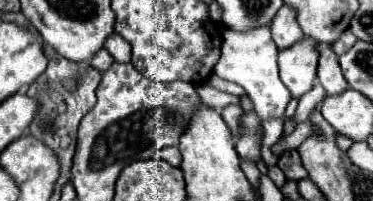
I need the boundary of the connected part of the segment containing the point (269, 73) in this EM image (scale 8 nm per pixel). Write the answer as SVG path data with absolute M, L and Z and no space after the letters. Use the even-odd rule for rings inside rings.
M258 26L256 30L246 30L246 32L224 30L222 38L224 38L222 56L214 66L214 74L228 82L240 84L248 92L254 104L254 110L256 114L260 114L262 120L282 118L292 96L288 94L288 88L280 82L280 76L278 76L278 64L276 64L278 48L272 42L270 26Z

